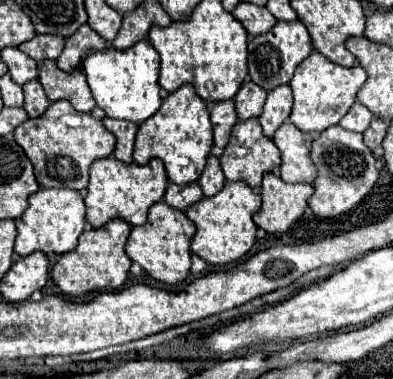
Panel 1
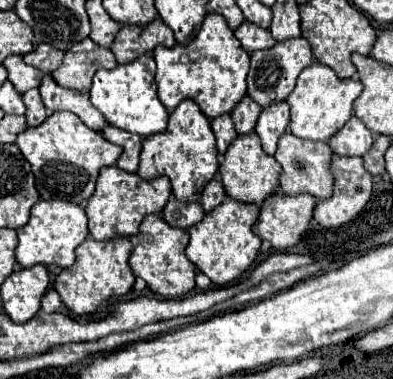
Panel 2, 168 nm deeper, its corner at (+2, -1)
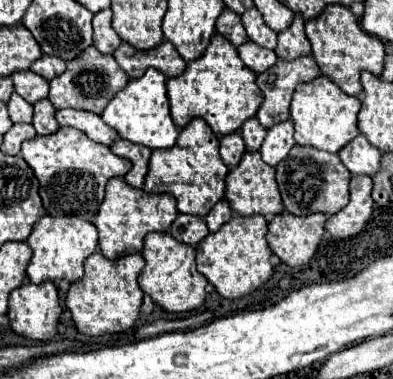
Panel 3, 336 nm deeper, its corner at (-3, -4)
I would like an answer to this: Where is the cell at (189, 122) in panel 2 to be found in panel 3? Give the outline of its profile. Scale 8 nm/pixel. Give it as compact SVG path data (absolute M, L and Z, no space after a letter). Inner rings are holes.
M194 118L194 122L180 130L172 150L152 150L144 190L154 194L168 192L178 200L178 212L206 216L210 208L224 198L226 174L228 166L218 154L218 136L202 118Z

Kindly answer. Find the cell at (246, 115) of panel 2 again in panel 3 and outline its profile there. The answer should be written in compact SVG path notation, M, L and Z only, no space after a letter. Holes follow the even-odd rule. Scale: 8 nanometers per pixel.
M252 116L252 118L248 118L248 122L244 122L244 126L240 128L240 134L246 142L246 150L260 150L266 130L264 130L264 126L260 126L258 118Z

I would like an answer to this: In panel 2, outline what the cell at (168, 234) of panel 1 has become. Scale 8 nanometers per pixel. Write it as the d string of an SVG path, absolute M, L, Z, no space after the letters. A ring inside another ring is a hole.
M149 215L139 227L129 265L137 277L145 279L153 293L163 297L185 297L195 289L195 265L185 257L187 243L187 231L175 231L175 227L167 227L167 223L163 223L163 217Z

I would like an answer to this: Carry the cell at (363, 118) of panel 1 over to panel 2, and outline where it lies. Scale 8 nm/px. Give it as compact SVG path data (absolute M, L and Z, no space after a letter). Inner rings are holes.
M351 117L345 127L329 139L329 145L333 153L341 157L363 157L371 149L373 141L373 133L367 131L367 127L359 123L359 119Z

